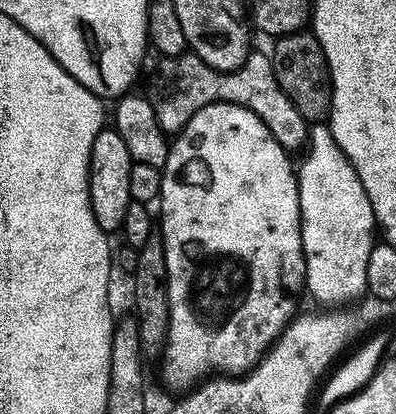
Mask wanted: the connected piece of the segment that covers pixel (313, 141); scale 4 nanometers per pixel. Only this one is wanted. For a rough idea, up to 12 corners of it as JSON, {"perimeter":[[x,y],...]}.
{"perimeter":[[329,124],[297,168],[306,286],[366,291],[372,201]]}

